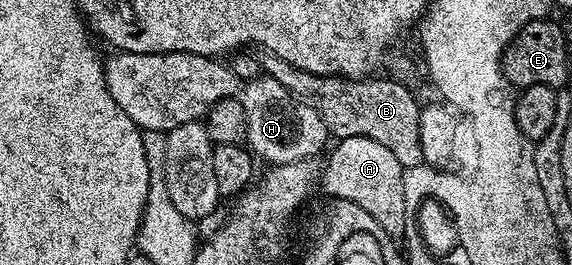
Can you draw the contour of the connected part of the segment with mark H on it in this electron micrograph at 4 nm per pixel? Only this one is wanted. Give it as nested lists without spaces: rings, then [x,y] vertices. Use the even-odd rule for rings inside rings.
[[[121,51],[106,56],[102,71],[116,107],[125,109],[143,131],[166,133],[177,129],[177,125],[198,123],[223,98],[233,98],[245,109],[246,146],[267,165],[311,159],[329,140],[325,121],[316,107],[296,98],[271,78],[242,79],[226,62],[210,55]]]

